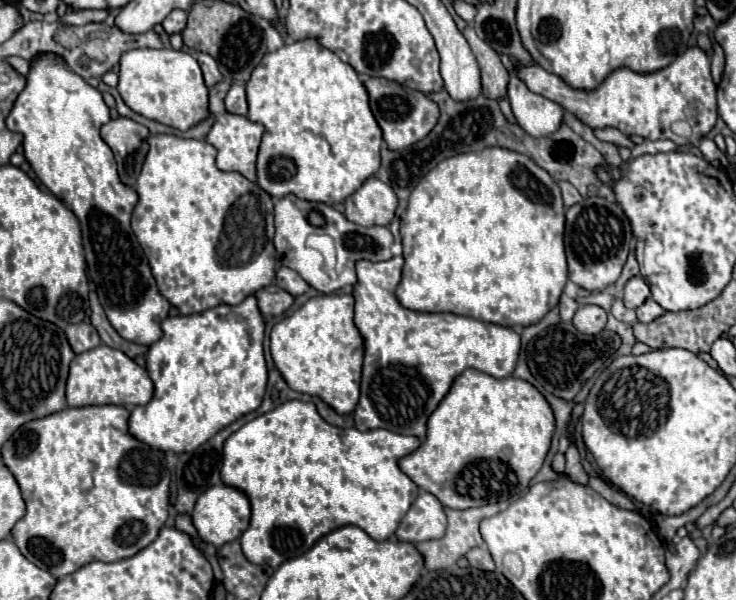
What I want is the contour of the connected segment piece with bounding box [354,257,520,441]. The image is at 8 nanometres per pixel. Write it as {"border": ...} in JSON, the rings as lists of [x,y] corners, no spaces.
{"border":[[[404,259],[358,263],[356,327],[364,337],[362,391],[354,411],[356,429],[388,429],[398,435],[426,439],[426,423],[434,407],[448,395],[454,379],[474,367],[496,379],[512,375],[520,357],[520,335],[512,327],[484,323],[452,313],[418,313],[400,305],[394,291],[402,279]]]}

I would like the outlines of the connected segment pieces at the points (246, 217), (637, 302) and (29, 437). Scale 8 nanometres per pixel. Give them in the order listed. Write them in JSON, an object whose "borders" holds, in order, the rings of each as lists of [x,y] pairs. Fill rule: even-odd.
{"borders":[[[[152,135],[148,139],[150,143],[150,151],[146,155],[142,173],[138,177],[136,183],[136,191],[138,191],[138,205],[134,207],[132,213],[132,229],[142,245],[142,249],[146,251],[146,257],[150,261],[150,267],[154,271],[154,277],[158,279],[158,289],[162,291],[162,295],[166,295],[166,299],[178,307],[178,311],[182,315],[190,315],[190,313],[202,313],[210,307],[216,305],[234,305],[234,303],[242,303],[242,299],[246,299],[246,295],[256,293],[258,289],[270,285],[274,281],[274,273],[276,273],[276,261],[278,261],[278,253],[274,249],[274,203],[272,197],[256,183],[248,181],[246,177],[238,175],[238,173],[224,173],[216,167],[216,151],[208,141],[198,141],[198,139],[184,139],[184,137],[176,137],[176,135]]],[[[638,275],[638,277],[632,277],[626,287],[624,287],[624,305],[630,307],[630,309],[636,309],[640,307],[646,299],[650,297],[650,287],[648,283]]],[[[96,405],[96,407],[78,407],[78,409],[68,407],[60,413],[52,413],[48,417],[24,423],[2,447],[2,461],[14,473],[14,477],[16,477],[20,489],[22,489],[26,509],[28,509],[26,515],[14,525],[12,539],[18,545],[20,553],[30,563],[34,563],[40,569],[46,569],[48,573],[52,573],[58,579],[78,571],[80,567],[88,565],[90,561],[120,561],[120,559],[128,559],[128,557],[136,555],[138,551],[148,547],[158,537],[160,529],[164,527],[164,523],[168,519],[168,511],[170,511],[170,471],[166,467],[166,455],[160,449],[154,449],[154,447],[138,441],[136,437],[132,437],[130,431],[128,431],[128,419],[130,419],[130,411],[126,407],[120,407],[120,405]]]]}

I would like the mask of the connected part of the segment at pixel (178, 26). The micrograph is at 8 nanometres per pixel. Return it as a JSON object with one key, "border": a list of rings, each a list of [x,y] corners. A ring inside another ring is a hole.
{"border":[[[174,9],[164,21],[162,21],[162,27],[168,35],[172,33],[182,33],[182,29],[186,27],[186,11],[182,9]]]}

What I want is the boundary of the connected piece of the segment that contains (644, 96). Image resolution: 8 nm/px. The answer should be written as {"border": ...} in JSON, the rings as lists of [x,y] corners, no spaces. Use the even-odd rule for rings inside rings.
{"border":[[[700,47],[686,49],[668,67],[654,73],[636,73],[628,67],[612,71],[596,89],[584,91],[566,85],[558,75],[544,71],[542,67],[516,65],[518,77],[530,91],[558,103],[570,111],[576,119],[592,129],[616,127],[624,135],[638,135],[644,139],[670,139],[676,145],[690,145],[700,137],[706,137],[718,121],[716,85],[710,77],[710,59]],[[686,119],[692,125],[692,139],[682,139],[672,133],[672,123]]]}

